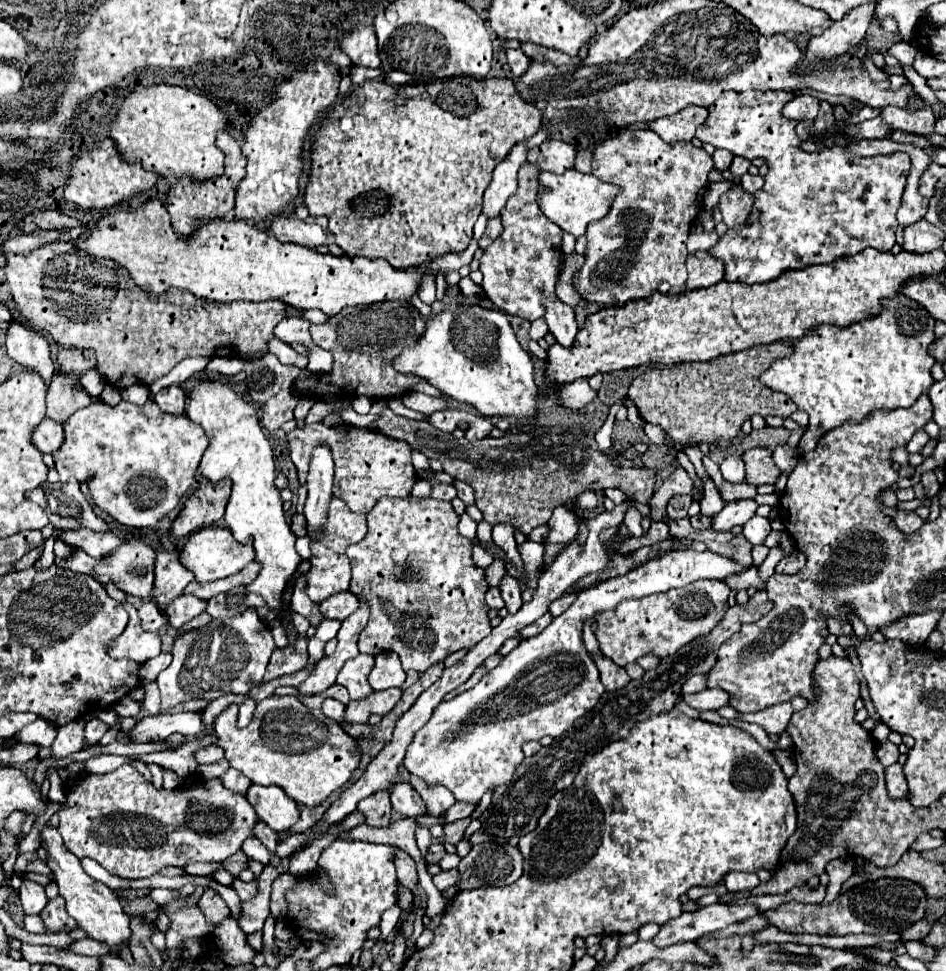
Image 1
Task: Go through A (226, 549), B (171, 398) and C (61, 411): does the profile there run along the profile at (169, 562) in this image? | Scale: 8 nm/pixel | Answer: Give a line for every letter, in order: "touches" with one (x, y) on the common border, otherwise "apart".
A: touches (185, 567)
B: apart
C: apart

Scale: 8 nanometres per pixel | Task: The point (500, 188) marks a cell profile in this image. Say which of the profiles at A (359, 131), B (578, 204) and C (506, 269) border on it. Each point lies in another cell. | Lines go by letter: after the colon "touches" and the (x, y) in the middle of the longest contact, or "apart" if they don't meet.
A: touches (501, 161)
B: apart
C: touches (516, 189)

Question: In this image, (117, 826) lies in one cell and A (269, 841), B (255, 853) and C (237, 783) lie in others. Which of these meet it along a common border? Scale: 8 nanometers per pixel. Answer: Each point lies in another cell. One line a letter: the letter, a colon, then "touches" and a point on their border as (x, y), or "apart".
A: touches (253, 827)
B: touches (243, 841)
C: touches (229, 789)

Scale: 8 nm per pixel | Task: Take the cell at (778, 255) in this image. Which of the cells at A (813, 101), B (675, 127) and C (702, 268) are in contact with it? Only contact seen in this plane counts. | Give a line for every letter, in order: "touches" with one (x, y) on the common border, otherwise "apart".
A: touches (784, 115)
B: touches (703, 122)
C: touches (719, 259)

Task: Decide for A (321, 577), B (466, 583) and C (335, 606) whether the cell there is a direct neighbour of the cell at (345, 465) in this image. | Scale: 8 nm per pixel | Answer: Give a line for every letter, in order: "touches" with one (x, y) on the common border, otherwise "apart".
A: touches (347, 505)
B: touches (386, 496)
C: apart

